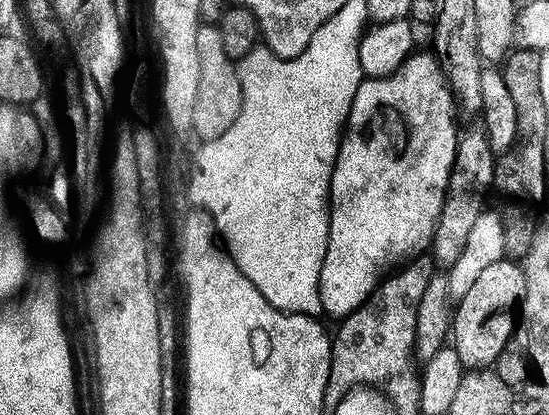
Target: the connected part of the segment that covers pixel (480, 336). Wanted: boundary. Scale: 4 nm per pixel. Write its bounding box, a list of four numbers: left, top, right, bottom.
[452,260,526,368]

